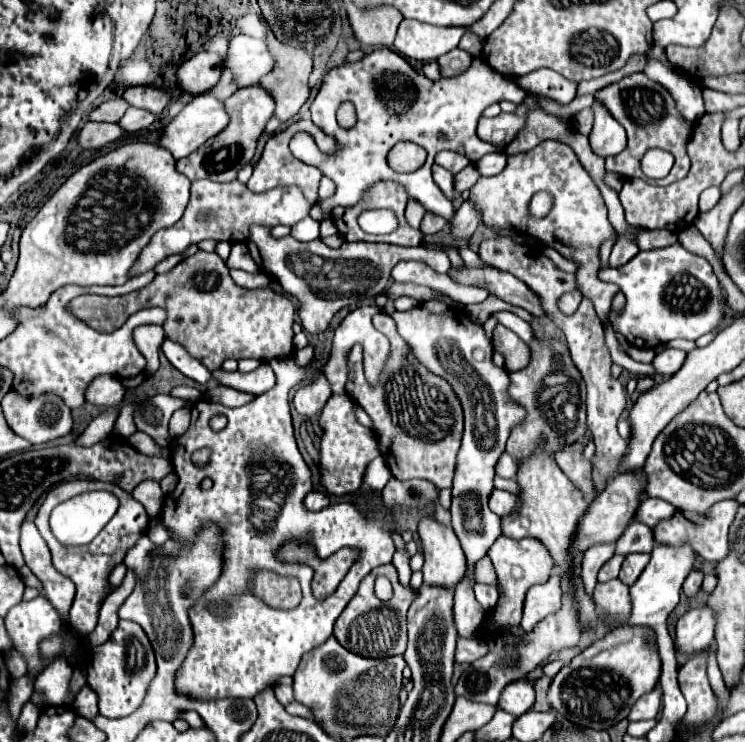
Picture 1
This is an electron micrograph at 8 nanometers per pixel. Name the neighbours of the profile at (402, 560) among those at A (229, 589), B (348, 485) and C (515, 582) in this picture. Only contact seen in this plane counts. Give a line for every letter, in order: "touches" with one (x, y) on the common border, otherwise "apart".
A: touches (394, 545)
B: apart
C: apart

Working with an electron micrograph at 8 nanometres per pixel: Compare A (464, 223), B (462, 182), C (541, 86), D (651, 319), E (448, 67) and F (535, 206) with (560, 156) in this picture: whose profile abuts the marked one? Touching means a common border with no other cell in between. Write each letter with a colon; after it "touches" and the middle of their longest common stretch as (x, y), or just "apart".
A: touches (477, 209)
B: touches (474, 183)
C: apart
D: touches (607, 281)
E: apart
F: touches (547, 212)

